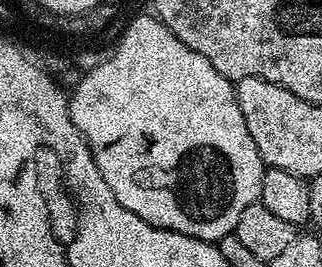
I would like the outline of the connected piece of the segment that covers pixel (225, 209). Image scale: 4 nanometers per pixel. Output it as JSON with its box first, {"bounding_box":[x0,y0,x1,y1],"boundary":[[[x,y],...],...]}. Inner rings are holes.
{"bounding_box":[68,20,266,242],"boundary":[[[152,20],[136,21],[131,31],[124,37],[124,43],[120,45],[120,51],[116,53],[115,59],[112,59],[111,63],[104,64],[103,68],[97,69],[84,80],[80,90],[69,99],[68,109],[74,126],[80,131],[82,138],[86,138],[94,154],[94,162],[98,170],[102,170],[102,178],[106,178],[106,186],[114,190],[114,198],[118,198],[118,202],[122,202],[126,210],[138,214],[138,218],[153,224],[155,228],[164,228],[167,232],[181,232],[199,240],[218,242],[224,236],[235,233],[238,218],[242,218],[242,210],[246,210],[246,206],[257,203],[260,199],[266,165],[258,154],[258,146],[254,146],[254,138],[250,138],[250,130],[246,130],[246,118],[242,118],[233,81],[218,74],[218,70],[214,70],[214,66],[210,66],[210,62],[202,58],[202,54],[190,50],[186,42],[177,43],[177,40],[169,36],[164,28],[152,23]]]}

